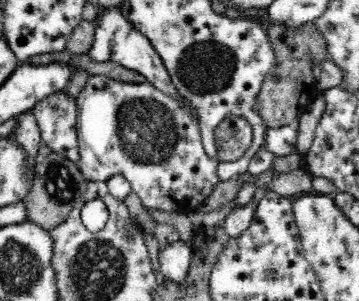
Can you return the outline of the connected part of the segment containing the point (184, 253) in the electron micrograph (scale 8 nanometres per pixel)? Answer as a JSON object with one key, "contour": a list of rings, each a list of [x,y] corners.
{"contour":[[[181,239],[161,246],[159,250],[160,278],[170,279],[178,285],[185,283],[192,260],[194,260],[192,249]]]}

